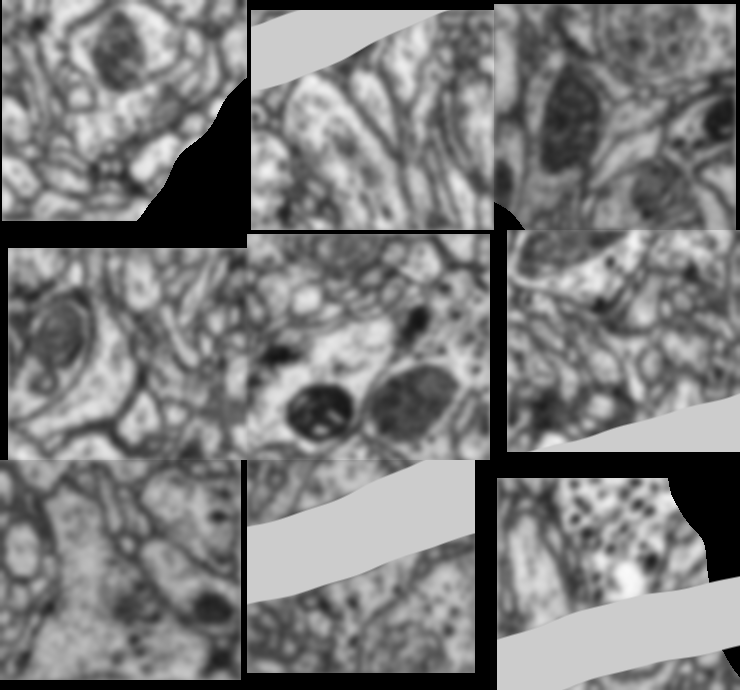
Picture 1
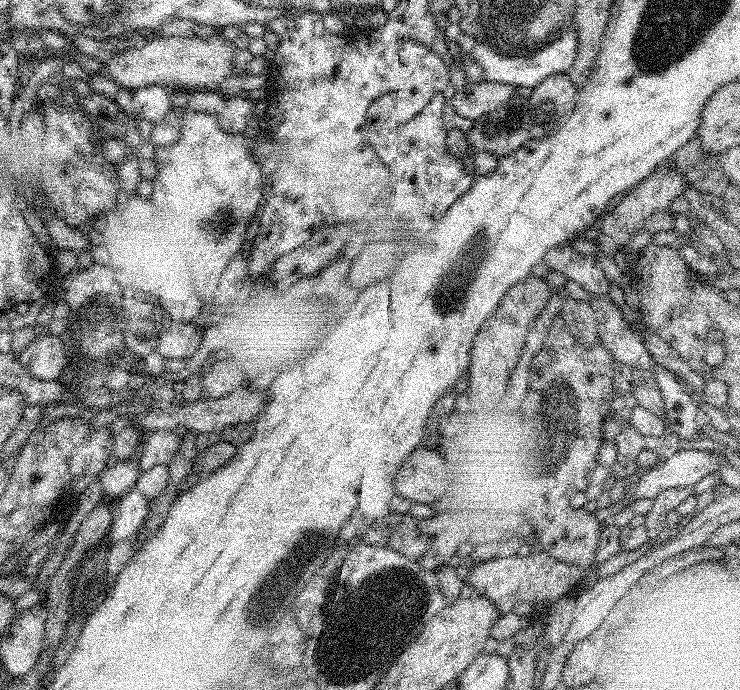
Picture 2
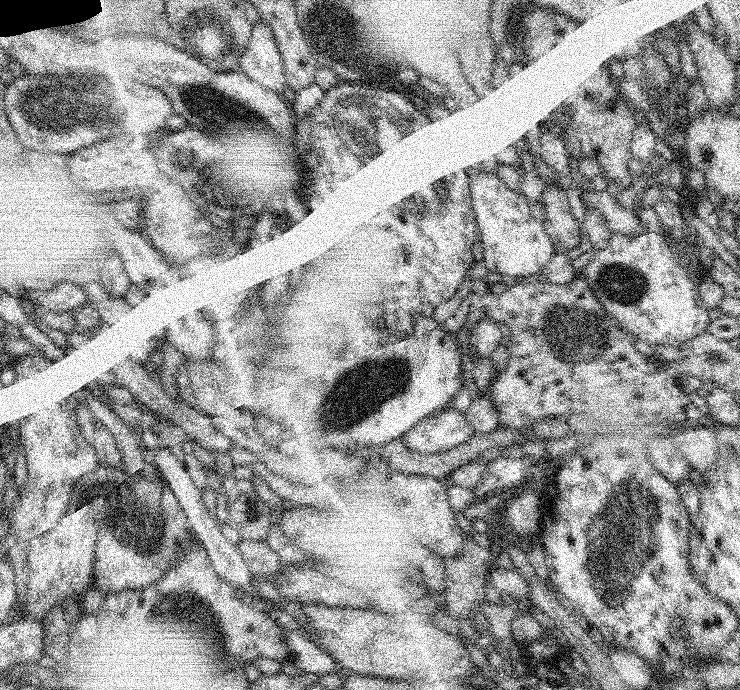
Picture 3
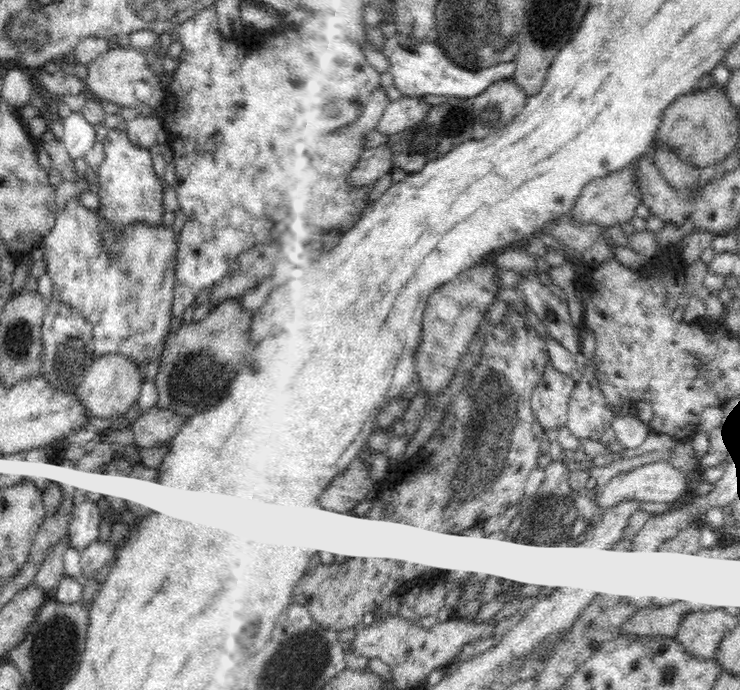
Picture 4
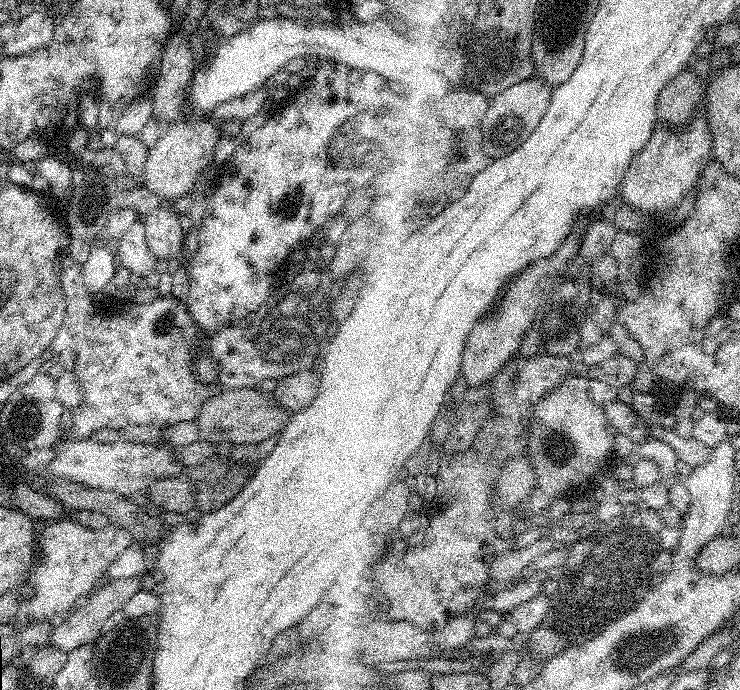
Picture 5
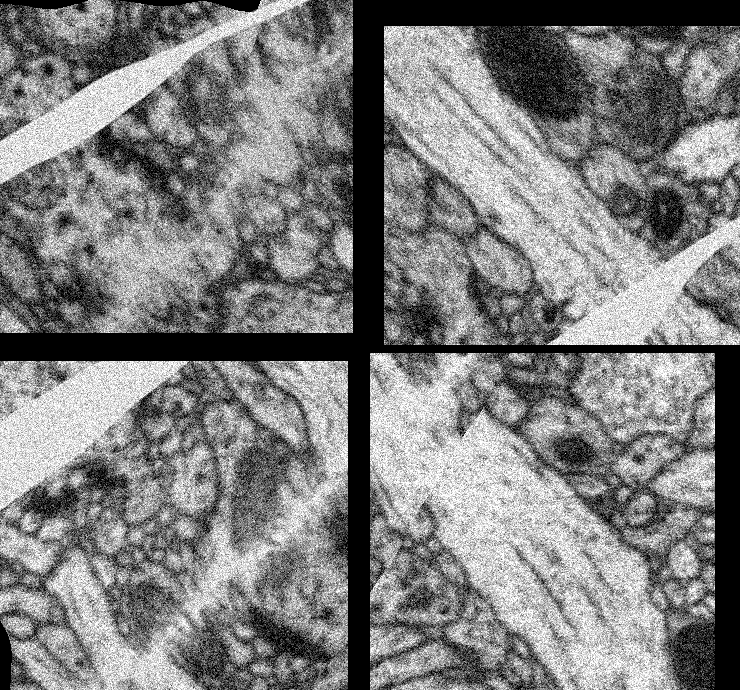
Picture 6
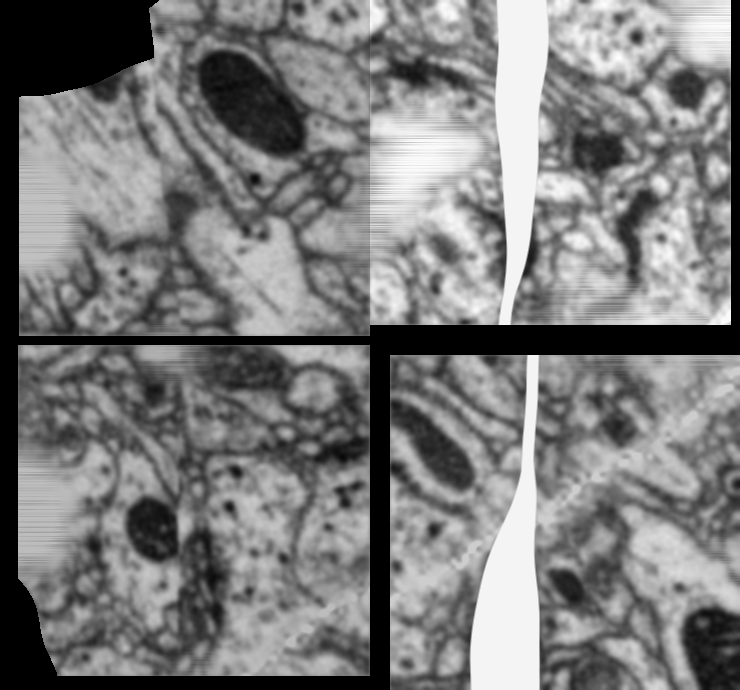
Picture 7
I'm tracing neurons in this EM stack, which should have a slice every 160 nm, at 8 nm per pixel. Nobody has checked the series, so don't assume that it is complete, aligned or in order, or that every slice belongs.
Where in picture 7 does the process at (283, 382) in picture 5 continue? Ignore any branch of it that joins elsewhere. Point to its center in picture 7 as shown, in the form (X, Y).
(315, 391)

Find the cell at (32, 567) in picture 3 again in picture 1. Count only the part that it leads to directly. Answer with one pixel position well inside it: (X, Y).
(115, 117)

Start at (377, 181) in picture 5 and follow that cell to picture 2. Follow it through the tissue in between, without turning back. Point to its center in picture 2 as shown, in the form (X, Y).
(479, 98)

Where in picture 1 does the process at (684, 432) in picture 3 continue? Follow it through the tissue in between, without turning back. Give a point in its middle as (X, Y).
(458, 240)

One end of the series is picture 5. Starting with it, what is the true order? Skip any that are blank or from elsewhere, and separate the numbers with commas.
5, 6, 4, 2, 7, 1, 3

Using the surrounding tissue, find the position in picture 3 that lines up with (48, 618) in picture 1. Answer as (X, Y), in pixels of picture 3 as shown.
(211, 565)

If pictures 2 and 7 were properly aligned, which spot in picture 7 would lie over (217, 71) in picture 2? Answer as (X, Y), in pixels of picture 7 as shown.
(168, 661)

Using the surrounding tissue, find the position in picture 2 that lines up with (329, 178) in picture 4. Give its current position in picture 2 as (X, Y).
(413, 174)

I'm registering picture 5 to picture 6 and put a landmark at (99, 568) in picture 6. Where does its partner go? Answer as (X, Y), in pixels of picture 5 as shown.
(670, 510)

